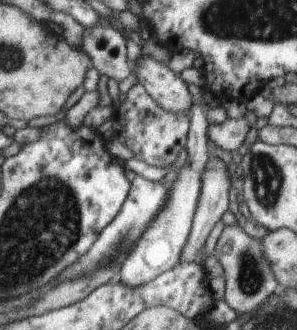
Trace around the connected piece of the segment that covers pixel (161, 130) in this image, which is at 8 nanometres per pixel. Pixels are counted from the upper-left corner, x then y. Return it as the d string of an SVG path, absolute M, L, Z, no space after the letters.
M140 84L133 85L124 95L124 101L114 109L112 118L112 129L114 140L123 144L132 153L134 159L140 159L147 165L165 168L174 163L179 151L185 148L187 133L189 129L189 117L187 115L176 115L160 109L158 104L147 94Z

